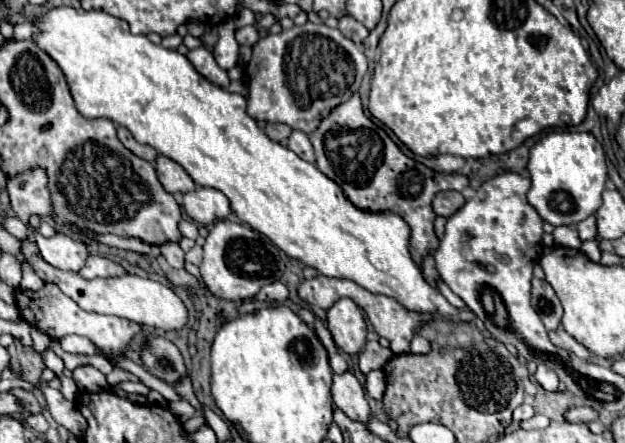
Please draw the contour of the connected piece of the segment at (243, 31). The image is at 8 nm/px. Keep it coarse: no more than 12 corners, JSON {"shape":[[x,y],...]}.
{"shape":[[253,25],[239,27],[235,39],[239,45],[255,45],[259,41]]}

